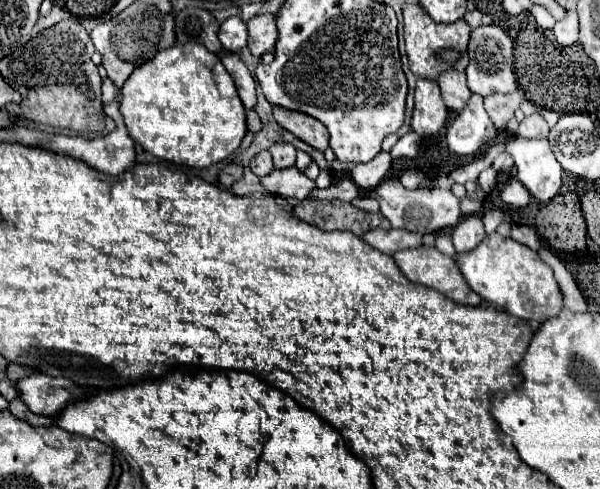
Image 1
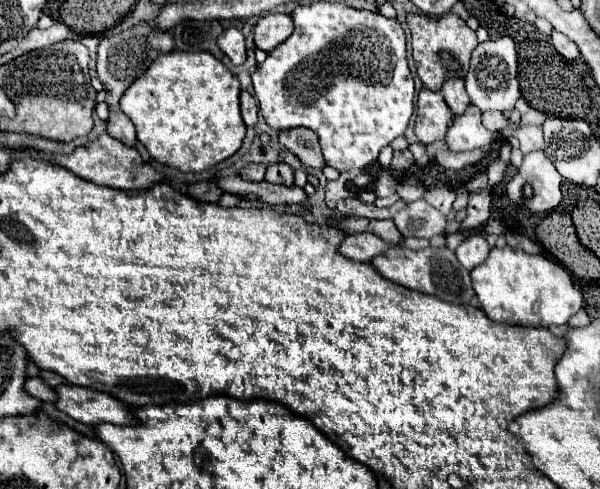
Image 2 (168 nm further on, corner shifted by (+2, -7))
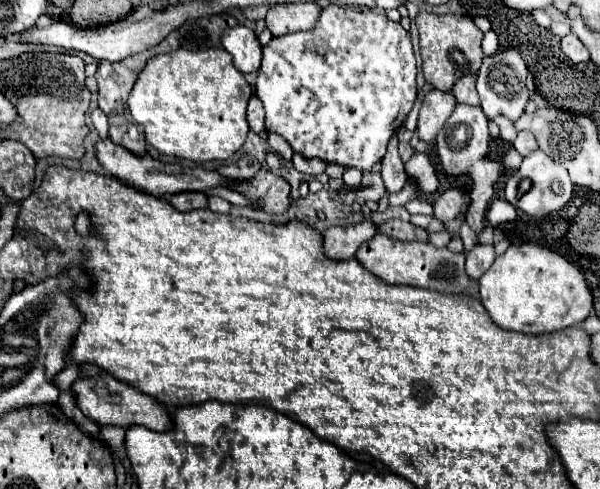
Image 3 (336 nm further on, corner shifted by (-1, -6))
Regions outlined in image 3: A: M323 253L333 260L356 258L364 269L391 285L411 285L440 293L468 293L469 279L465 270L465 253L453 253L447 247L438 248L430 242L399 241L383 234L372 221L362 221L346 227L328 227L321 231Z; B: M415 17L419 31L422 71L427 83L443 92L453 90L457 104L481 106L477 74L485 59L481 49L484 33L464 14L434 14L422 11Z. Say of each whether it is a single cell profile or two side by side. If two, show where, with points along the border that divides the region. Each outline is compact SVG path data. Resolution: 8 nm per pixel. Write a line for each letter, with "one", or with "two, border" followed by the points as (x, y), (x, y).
A: two, border (378, 229), (371, 238), (366, 240), (355, 251), (354, 257)
B: two, border (476, 74), (463, 74), (453, 84), (453, 89)

